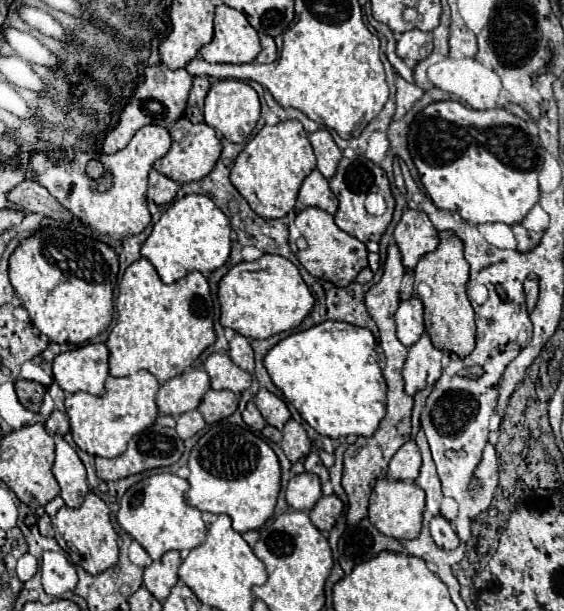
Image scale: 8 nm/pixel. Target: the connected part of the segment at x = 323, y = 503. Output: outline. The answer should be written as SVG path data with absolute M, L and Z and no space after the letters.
M331 494L317 500L313 510L309 512L309 518L319 530L329 532L335 526L337 518L341 516L341 510L343 510L343 502L335 494Z

